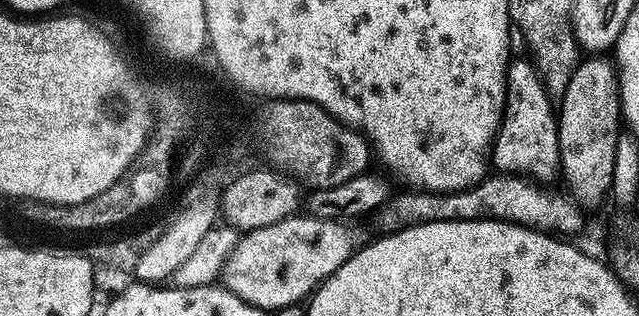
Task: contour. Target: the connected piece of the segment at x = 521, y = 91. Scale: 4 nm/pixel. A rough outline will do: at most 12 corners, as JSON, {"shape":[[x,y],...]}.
{"shape":[[513,59],[491,163],[537,182],[560,168],[557,115]]}

